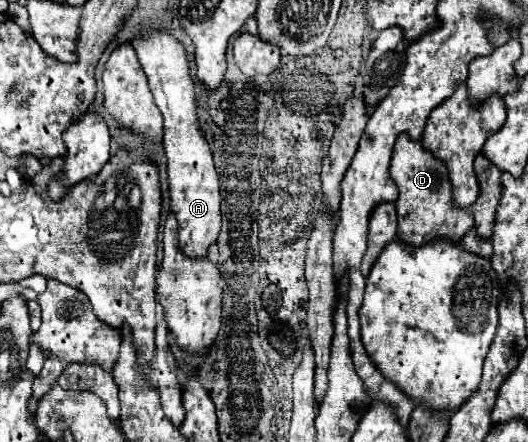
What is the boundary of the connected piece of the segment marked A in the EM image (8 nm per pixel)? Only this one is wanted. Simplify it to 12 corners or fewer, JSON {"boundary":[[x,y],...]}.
{"boundary":[[147,27],[131,41],[163,115],[179,247],[221,231],[219,175],[199,127],[185,47]]}

